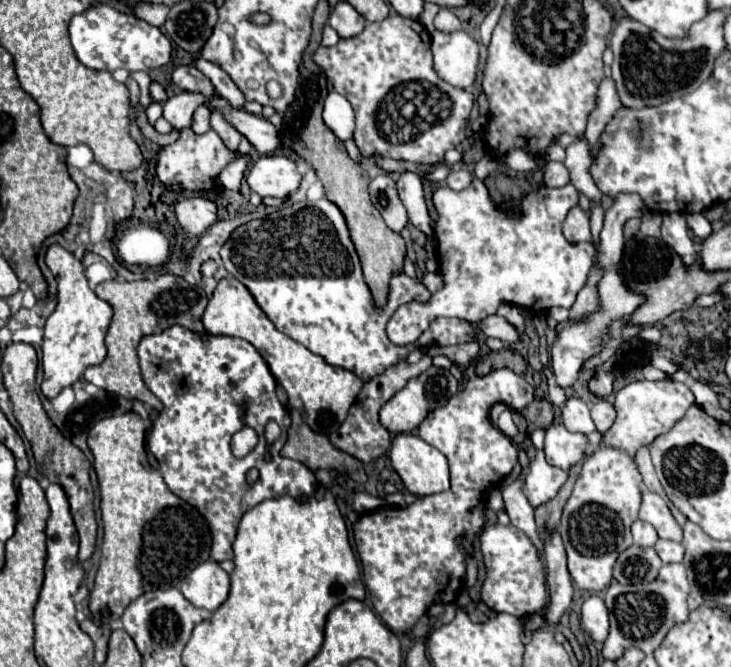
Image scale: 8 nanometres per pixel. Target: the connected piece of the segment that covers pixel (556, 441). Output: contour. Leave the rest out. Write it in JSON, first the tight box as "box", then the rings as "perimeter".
{"box":[545,425,589,469],"perimeter":[[[551,425],[545,435],[545,457],[547,463],[559,469],[571,469],[583,457],[587,457],[589,439],[585,433],[571,433],[563,425]]]}

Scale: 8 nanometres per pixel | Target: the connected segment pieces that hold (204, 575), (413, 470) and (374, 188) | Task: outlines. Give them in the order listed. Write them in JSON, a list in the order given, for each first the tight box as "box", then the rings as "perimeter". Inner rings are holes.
[{"box":[181,559,229,611],"perimeter":[[[209,559],[183,579],[181,593],[195,607],[215,611],[229,595],[229,575],[219,567],[217,561]]]},{"box":[391,433,449,497],"perimeter":[[[401,433],[393,439],[393,443],[391,443],[391,465],[399,473],[407,491],[417,495],[417,497],[435,495],[435,493],[449,489],[449,465],[447,465],[445,455],[441,451],[437,451],[435,447],[431,447],[429,443],[425,443],[417,435]]]},{"box":[369,175,407,233],"perimeter":[[[377,175],[369,185],[369,193],[373,205],[379,209],[385,223],[395,233],[399,233],[407,223],[407,209],[397,195],[395,181],[389,175]]]}]

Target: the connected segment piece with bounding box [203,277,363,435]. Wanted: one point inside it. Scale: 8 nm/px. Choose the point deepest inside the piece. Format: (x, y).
(324, 393)

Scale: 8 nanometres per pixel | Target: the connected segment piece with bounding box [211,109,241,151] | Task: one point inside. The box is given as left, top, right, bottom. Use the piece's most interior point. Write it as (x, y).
(230, 135)

